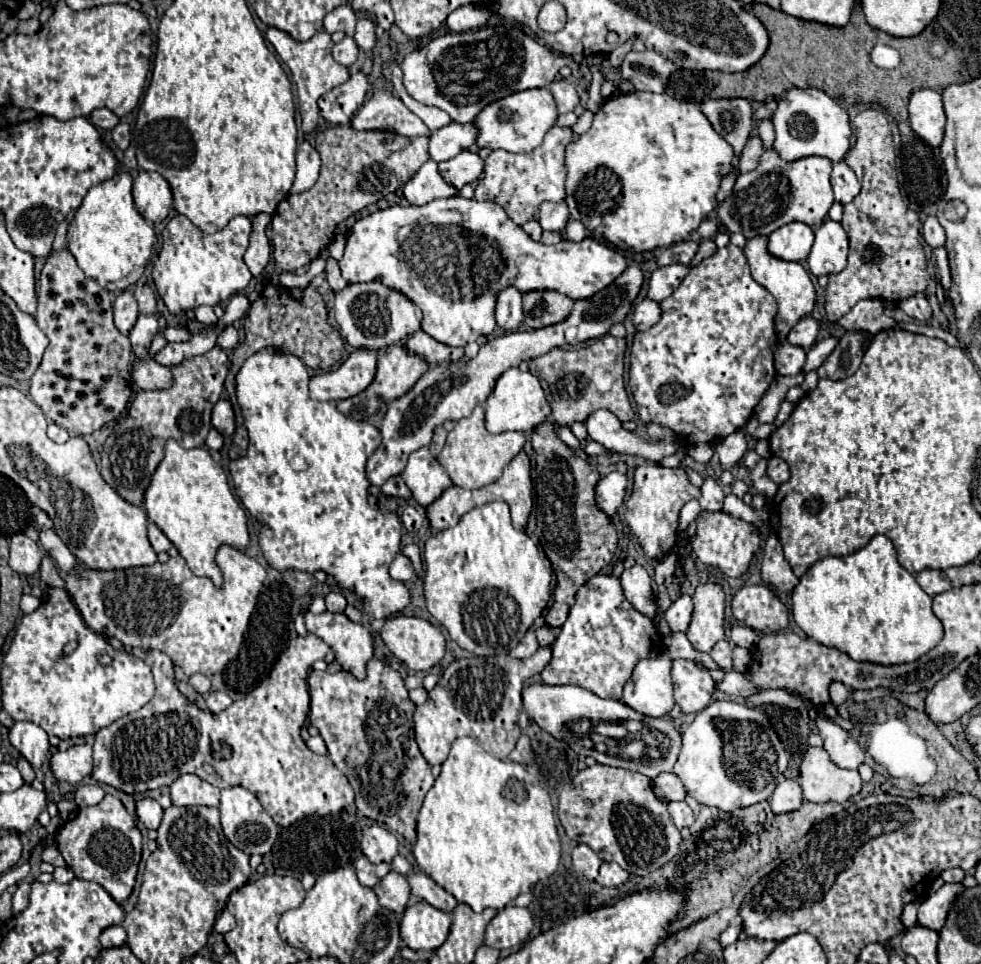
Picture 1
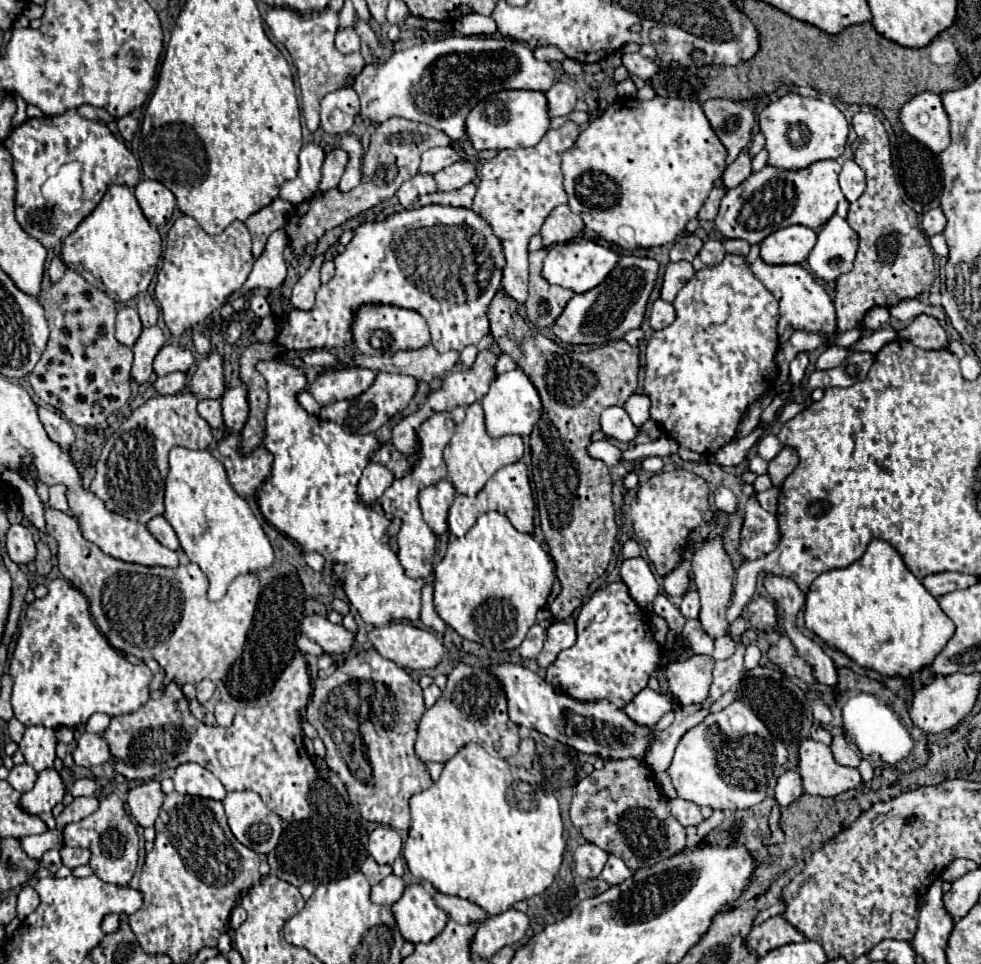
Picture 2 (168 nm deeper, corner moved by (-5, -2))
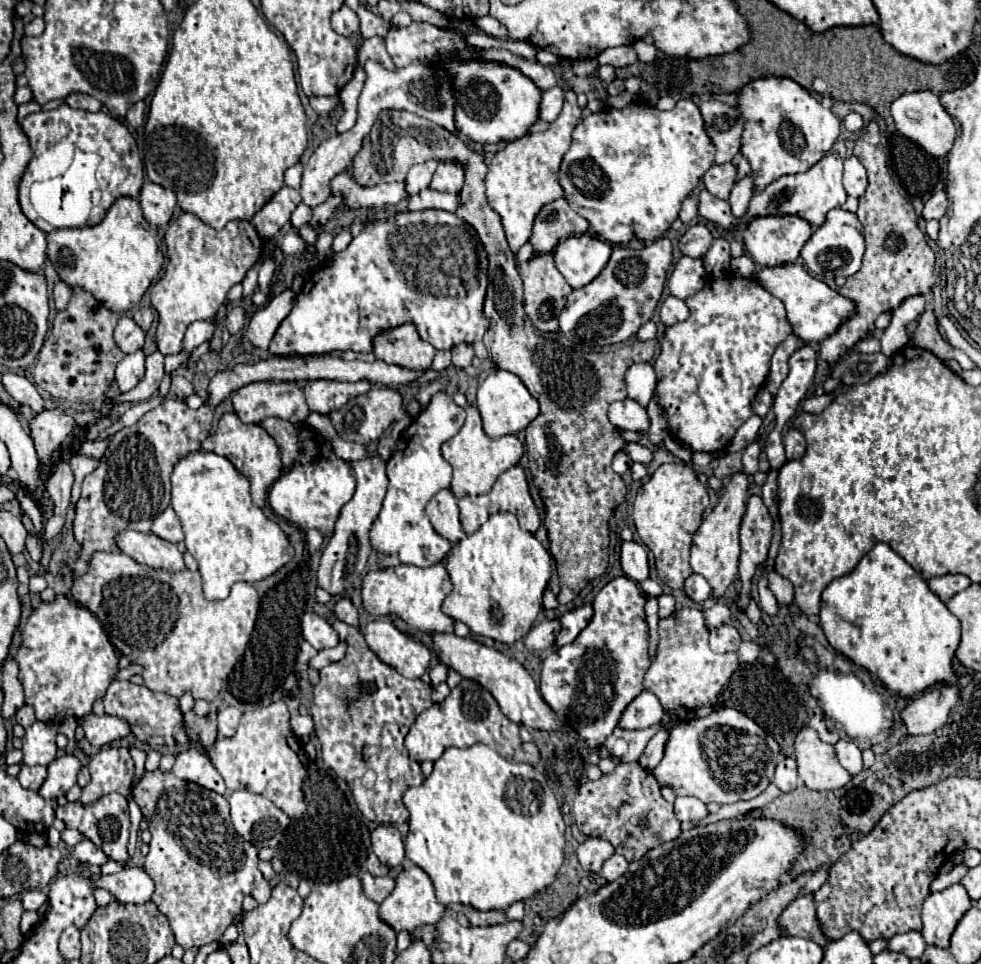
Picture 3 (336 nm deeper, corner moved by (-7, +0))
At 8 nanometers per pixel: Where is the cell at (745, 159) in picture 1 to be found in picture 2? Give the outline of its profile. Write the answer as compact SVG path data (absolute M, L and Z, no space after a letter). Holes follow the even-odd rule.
M740 152L738 158L726 166L726 170L722 172L720 180L722 180L722 186L724 188L736 188L740 182L744 182L744 178L748 178L752 174L752 168L750 168L750 162L752 158L748 156L748 152Z

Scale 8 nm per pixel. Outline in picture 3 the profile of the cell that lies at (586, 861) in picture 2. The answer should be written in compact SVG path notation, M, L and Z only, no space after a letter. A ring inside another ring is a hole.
M588 838L578 846L580 866L588 872L600 872L602 864L614 854L614 846L600 838Z

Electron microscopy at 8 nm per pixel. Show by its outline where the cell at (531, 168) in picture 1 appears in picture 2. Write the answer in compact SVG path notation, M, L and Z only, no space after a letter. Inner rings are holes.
M564 122L558 130L548 130L544 138L532 148L500 150L500 154L480 166L478 192L474 196L472 210L480 214L494 230L502 244L506 258L502 288L524 304L528 294L528 242L540 232L546 216L560 204L568 204L568 196L562 188L562 152L566 152L578 138L580 126Z

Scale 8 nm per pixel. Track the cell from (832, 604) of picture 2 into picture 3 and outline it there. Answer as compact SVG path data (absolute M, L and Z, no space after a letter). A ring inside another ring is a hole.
M878 542L850 572L836 580L832 580L824 592L820 602L820 626L838 652L848 656L854 664L864 666L868 672L876 674L888 690L900 696L914 696L936 682L960 684L960 678L952 672L954 650L960 642L960 622L946 608L946 604L928 588L926 580L888 544Z

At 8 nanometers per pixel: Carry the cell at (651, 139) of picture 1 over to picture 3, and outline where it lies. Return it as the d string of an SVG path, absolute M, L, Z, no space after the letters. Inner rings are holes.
M690 98L678 100L668 112L632 102L622 110L606 108L588 114L588 118L574 128L572 146L564 154L560 166L560 184L566 192L568 204L588 220L596 235L612 244L628 244L632 238L662 238L678 218L684 198L700 186L702 176L710 166L714 166L714 144L710 144L710 136L706 136L700 108Z

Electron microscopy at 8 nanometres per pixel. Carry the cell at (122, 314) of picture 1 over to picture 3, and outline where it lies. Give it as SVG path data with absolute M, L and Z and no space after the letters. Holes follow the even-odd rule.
M122 316L114 328L114 340L124 354L132 354L144 346L144 330L134 324L132 316Z

